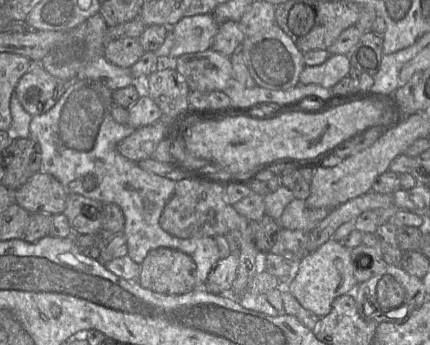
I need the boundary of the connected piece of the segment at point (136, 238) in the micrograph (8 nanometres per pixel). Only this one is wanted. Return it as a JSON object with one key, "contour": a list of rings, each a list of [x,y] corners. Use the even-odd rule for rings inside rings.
{"contour":[[[74,79],[68,83],[64,94],[50,110],[32,117],[30,122],[30,137],[39,144],[41,149],[41,171],[51,174],[58,179],[68,194],[80,194],[84,197],[100,201],[103,204],[117,204],[125,217],[122,233],[126,237],[127,255],[134,262],[141,265],[147,253],[158,247],[180,250],[188,254],[196,264],[195,287],[204,288],[212,267],[220,259],[216,241],[212,236],[178,238],[160,227],[160,215],[174,192],[176,182],[140,168],[136,162],[127,159],[118,152],[118,143],[129,136],[133,129],[113,119],[111,115],[111,109],[114,105],[112,92],[98,80]],[[143,198],[146,202],[146,207],[143,207],[141,204]]]}

